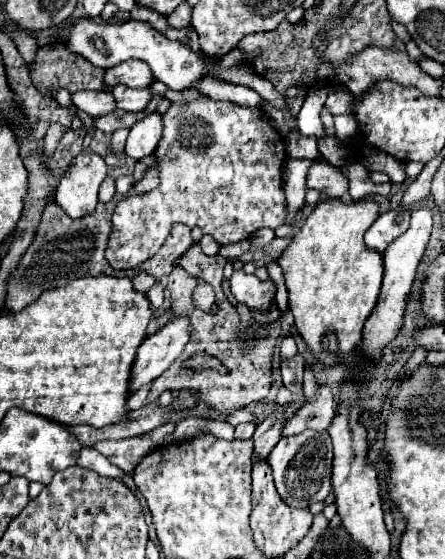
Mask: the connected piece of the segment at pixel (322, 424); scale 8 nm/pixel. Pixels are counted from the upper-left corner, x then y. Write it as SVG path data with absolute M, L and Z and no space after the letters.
M320 386L316 396L310 402L306 402L302 410L296 412L296 416L292 416L292 420L286 422L282 436L294 436L308 428L326 432L332 418L334 418L334 394L328 386Z

